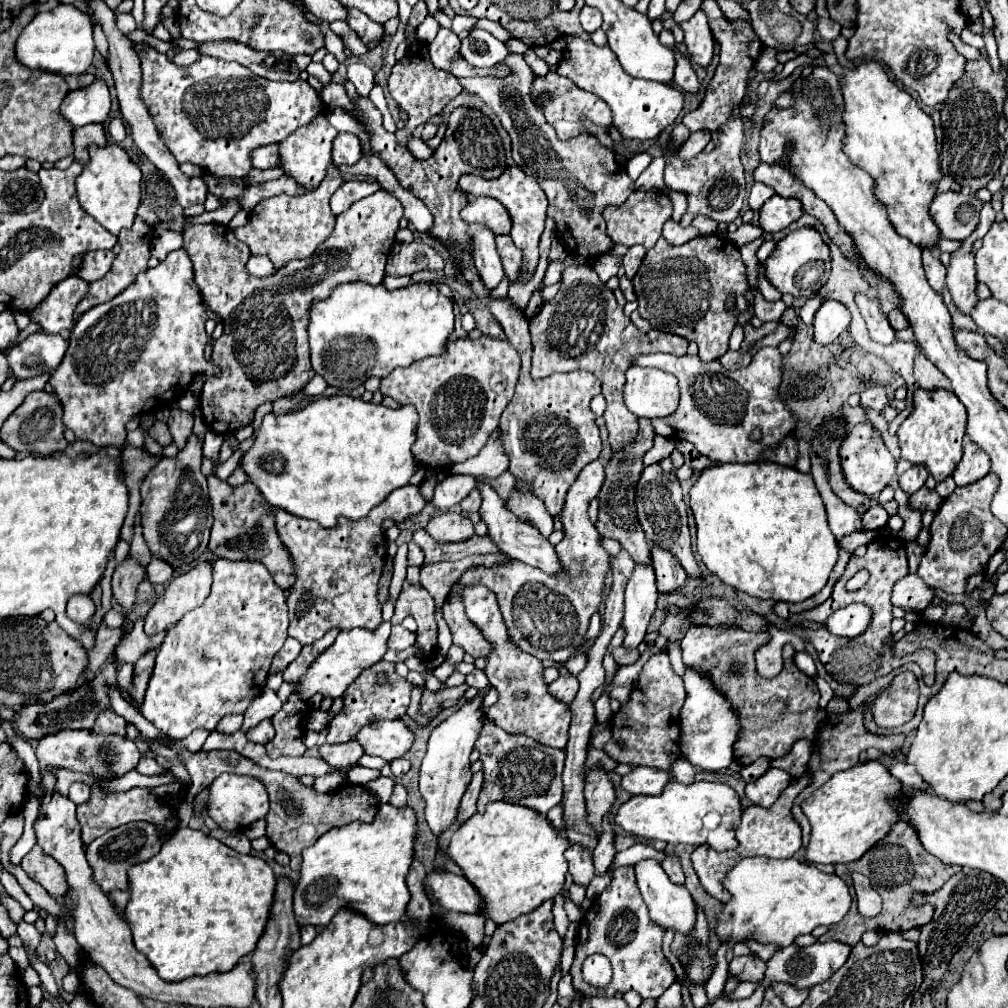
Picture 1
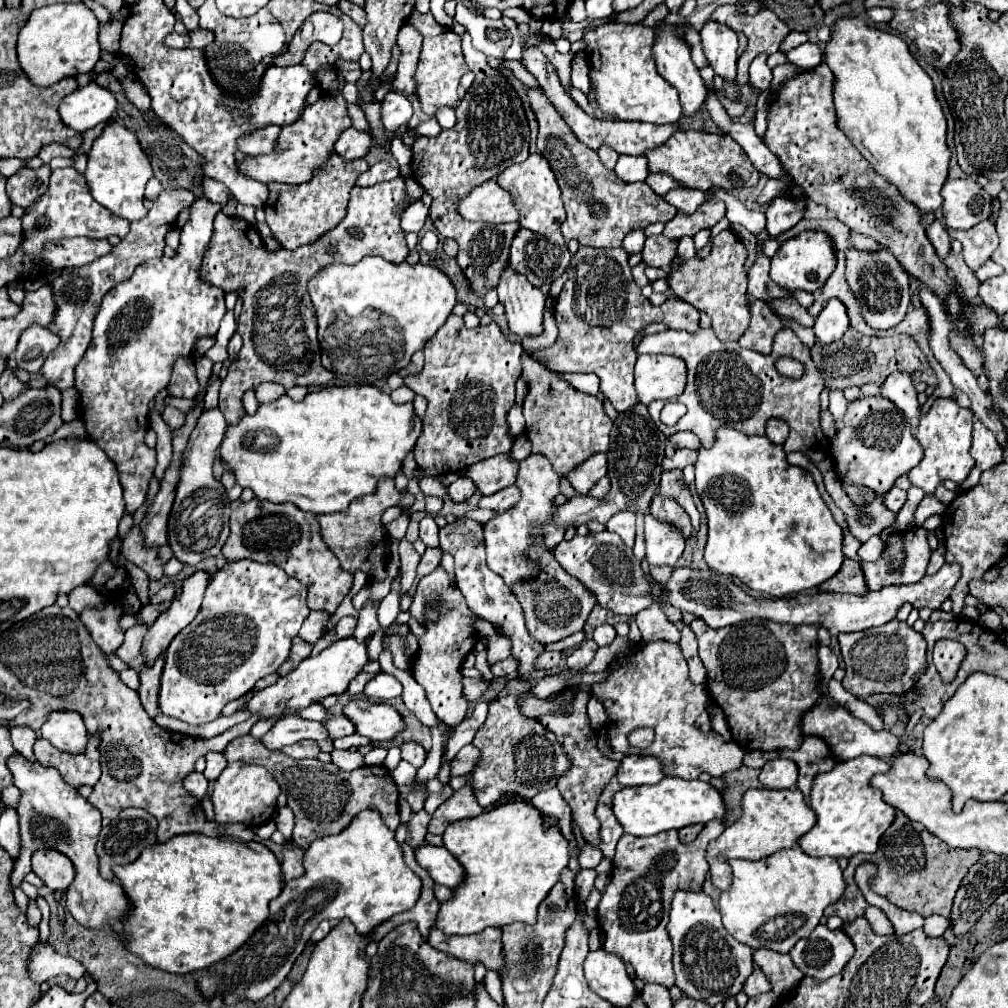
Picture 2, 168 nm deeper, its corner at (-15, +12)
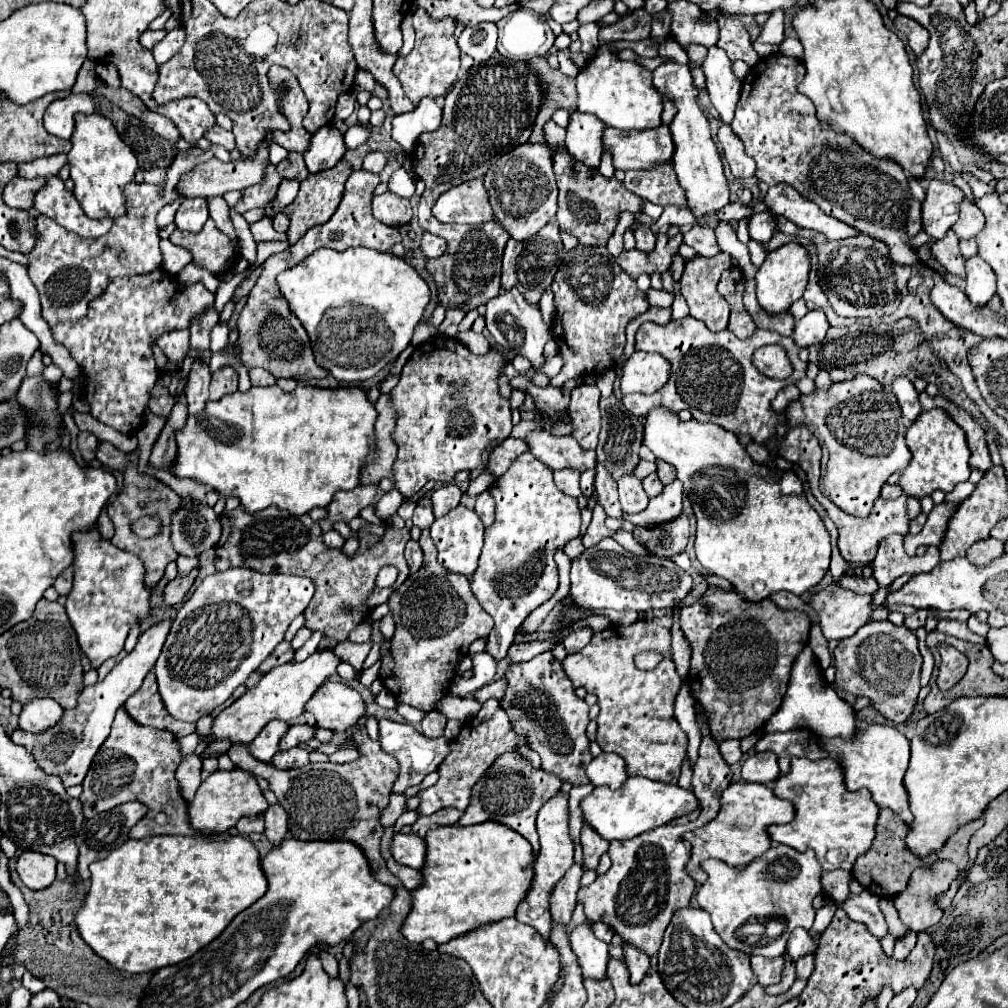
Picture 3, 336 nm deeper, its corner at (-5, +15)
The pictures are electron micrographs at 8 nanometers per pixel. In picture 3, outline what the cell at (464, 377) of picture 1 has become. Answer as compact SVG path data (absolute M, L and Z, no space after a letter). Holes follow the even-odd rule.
M437 335L427 343L419 345L411 359L405 363L399 383L393 387L393 407L397 411L397 429L395 441L399 445L399 453L393 465L395 473L395 489L405 497L411 497L421 491L421 487L429 481L451 483L457 471L473 471L481 465L481 457L491 443L501 443L511 435L511 409L509 401L499 395L499 375L511 361L501 355L495 347L491 347L485 355L475 355L467 345L457 339L449 339ZM455 383L463 383L463 389L457 395L451 395L449 389Z

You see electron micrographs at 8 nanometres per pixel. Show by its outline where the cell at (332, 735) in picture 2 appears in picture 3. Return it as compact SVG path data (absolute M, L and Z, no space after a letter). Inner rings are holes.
M301 723L301 725L293 725L289 729L289 735L285 735L281 739L281 745L279 749L291 749L291 747L297 747L297 745L303 745L307 741L311 741L315 737L315 731L319 727L317 725L309 725L309 723Z

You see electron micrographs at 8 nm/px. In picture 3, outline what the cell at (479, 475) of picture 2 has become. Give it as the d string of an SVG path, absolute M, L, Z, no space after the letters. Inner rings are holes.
M513 437L505 439L501 445L497 445L497 447L489 453L489 459L487 459L487 465L485 465L483 473L489 473L493 479L501 477L501 475L511 467L511 463L513 463L521 453L525 453L525 451L527 451L525 441L513 439Z

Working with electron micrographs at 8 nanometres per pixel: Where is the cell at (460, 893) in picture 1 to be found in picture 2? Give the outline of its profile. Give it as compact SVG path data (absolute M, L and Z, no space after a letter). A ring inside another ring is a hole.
M423 844L415 848L415 860L421 868L425 868L431 874L431 878L437 884L455 888L463 882L463 866L443 846Z

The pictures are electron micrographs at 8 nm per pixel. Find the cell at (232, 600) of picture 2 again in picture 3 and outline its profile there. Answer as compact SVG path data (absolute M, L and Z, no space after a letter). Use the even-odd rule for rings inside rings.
M247 567L205 577L177 611L155 665L159 695L169 715L189 723L211 715L283 641L289 623L305 611L313 593L307 577L265 575Z

